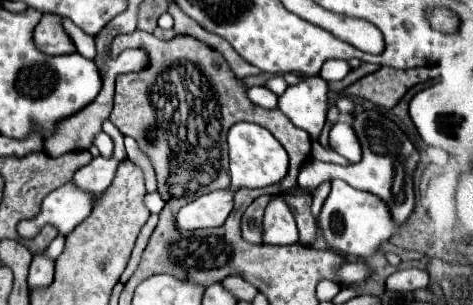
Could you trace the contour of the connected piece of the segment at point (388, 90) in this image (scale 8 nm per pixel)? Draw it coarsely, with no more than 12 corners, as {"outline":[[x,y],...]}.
{"outline":[[381,66],[339,96],[393,108],[405,92],[435,78],[435,66],[395,70]]}

